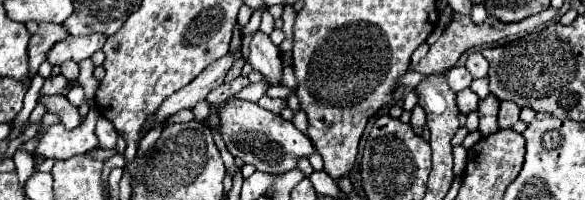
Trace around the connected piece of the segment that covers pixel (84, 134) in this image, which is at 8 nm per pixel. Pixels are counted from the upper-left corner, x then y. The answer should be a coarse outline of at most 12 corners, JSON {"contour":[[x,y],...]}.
{"contour":[[95,119],[71,131],[51,125],[35,155],[71,159],[97,147]]}

